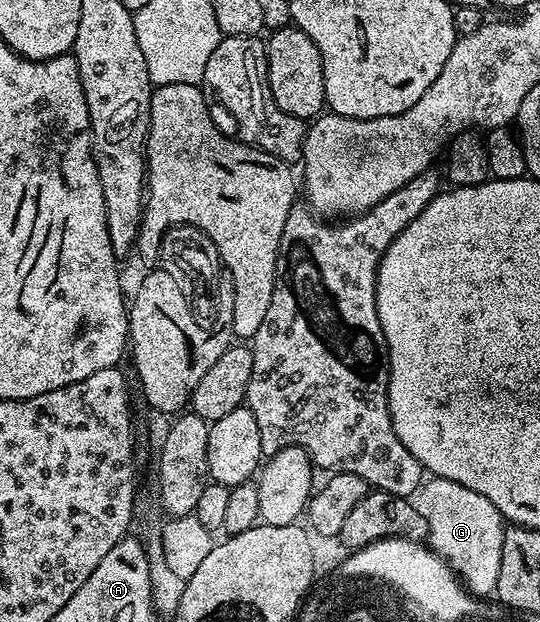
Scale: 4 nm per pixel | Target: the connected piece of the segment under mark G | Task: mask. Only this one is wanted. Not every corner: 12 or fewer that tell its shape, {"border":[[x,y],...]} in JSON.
{"border":[[430,477],[429,549],[471,596],[493,596],[507,528],[488,497]]}

